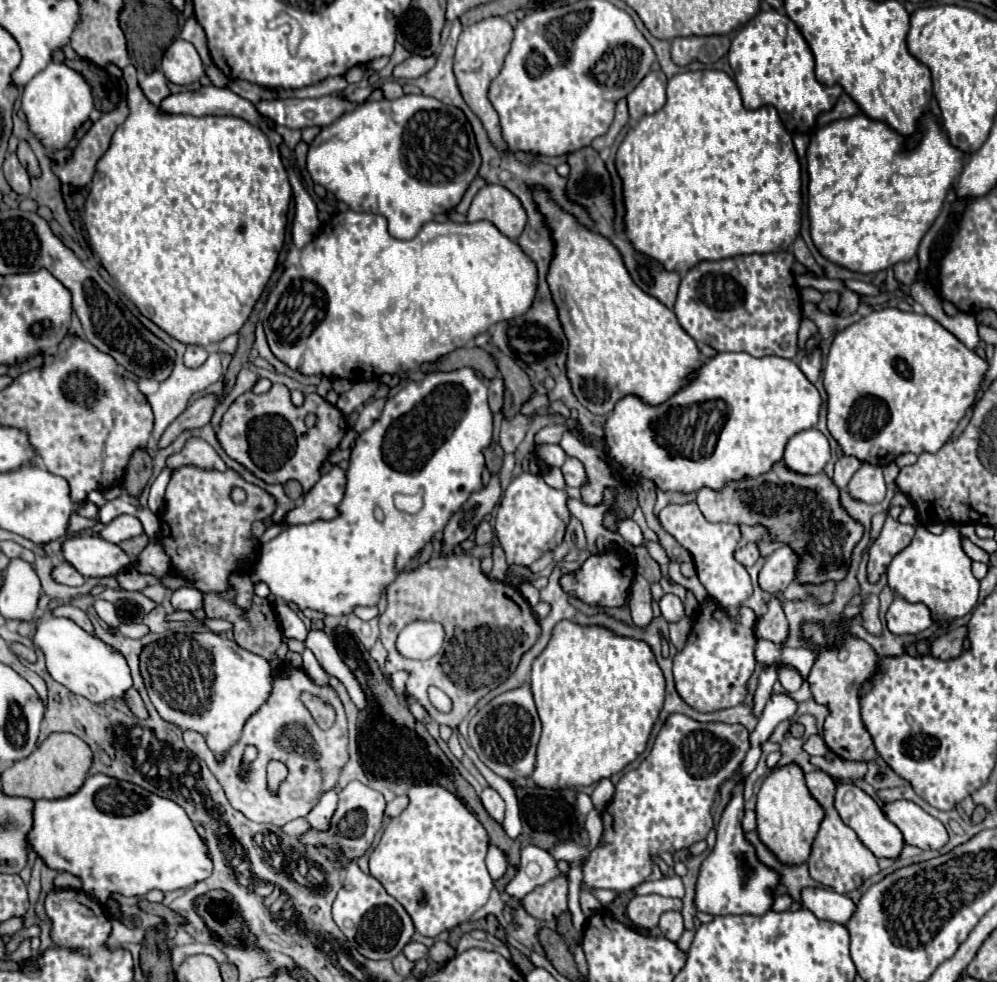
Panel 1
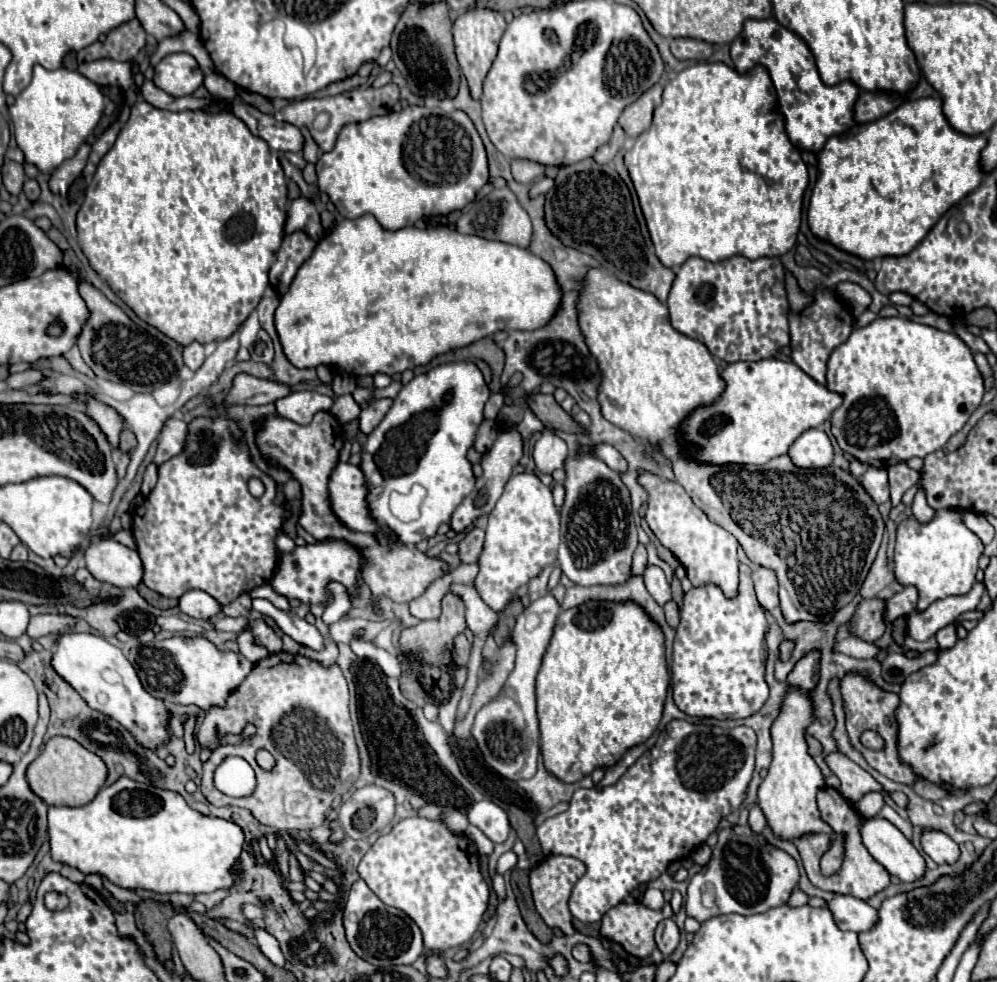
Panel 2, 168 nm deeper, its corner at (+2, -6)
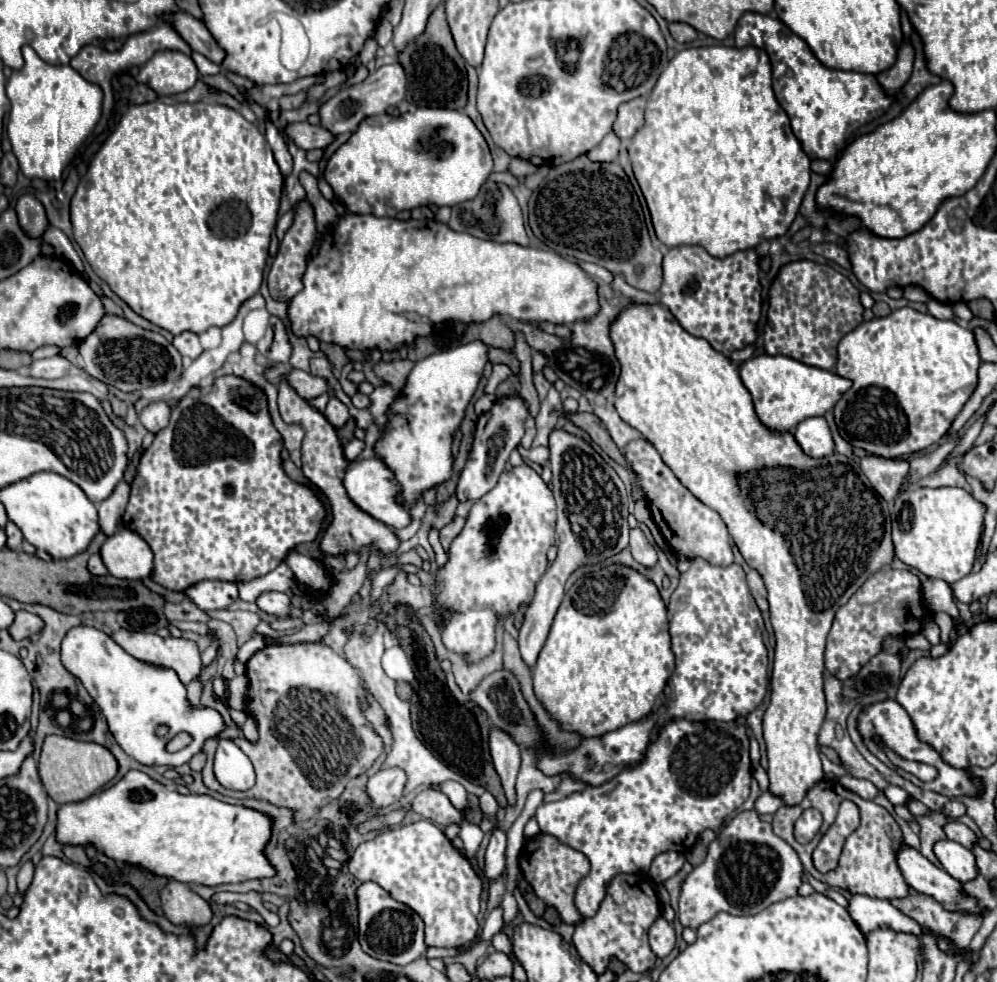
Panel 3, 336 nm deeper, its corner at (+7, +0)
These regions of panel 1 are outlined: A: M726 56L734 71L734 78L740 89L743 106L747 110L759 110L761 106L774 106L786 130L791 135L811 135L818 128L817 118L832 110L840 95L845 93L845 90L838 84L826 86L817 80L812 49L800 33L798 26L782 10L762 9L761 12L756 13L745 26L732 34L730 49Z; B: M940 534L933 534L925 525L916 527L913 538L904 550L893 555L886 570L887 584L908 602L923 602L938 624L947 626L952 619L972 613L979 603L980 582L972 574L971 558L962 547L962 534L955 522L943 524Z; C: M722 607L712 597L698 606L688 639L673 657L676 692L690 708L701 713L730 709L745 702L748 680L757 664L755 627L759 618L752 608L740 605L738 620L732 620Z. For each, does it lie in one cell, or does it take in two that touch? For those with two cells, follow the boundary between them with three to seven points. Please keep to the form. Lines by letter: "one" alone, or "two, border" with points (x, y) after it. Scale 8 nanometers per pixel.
A: one
B: one
C: one

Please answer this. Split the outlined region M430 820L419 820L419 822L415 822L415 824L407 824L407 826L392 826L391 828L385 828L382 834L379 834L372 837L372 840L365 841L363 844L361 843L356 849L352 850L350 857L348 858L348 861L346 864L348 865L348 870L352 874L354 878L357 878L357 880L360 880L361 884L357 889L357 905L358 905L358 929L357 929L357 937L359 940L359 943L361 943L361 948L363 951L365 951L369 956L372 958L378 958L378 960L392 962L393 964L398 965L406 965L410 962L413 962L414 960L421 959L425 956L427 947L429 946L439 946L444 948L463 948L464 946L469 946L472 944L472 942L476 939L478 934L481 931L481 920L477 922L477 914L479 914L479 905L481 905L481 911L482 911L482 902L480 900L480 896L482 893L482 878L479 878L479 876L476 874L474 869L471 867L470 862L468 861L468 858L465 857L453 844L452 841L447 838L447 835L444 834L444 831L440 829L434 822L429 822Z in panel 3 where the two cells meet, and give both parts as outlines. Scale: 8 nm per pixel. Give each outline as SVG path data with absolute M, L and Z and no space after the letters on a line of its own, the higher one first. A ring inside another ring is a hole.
M429 821L385 828L382 834L352 850L346 864L352 876L361 883L377 883L394 900L421 916L426 946L463 948L471 945L481 931L482 922L477 922L477 914L479 905L482 911L482 878L444 831Z
M375 882L361 883L357 889L358 929L361 948L372 958L406 965L425 956L424 922L412 908L394 900L389 892Z

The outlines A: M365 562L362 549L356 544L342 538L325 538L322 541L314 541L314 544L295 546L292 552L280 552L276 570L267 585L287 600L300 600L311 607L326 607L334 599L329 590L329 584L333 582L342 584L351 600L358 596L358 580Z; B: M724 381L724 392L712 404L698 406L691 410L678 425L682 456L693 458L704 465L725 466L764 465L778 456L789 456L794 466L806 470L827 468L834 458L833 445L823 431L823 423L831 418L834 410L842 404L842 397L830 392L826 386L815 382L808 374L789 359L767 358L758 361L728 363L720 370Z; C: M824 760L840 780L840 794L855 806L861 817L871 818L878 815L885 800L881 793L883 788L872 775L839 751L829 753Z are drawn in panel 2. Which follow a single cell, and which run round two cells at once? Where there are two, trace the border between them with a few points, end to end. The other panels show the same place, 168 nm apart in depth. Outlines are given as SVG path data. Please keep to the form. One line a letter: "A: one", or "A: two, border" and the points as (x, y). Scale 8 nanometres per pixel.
A: one
B: two, border (821, 428), (812, 427), (806, 429), (788, 447), (787, 454)
C: two, border (880, 792), (875, 790), (868, 791), (853, 804)

